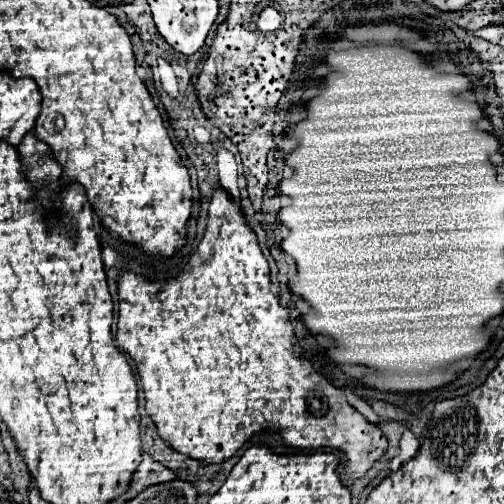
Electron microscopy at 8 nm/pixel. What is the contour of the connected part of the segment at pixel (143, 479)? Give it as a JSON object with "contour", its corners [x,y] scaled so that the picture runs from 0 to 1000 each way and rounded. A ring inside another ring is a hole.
{"contour":[[[282,897],[282,917],[270,929],[270,937],[262,940],[262,956],[258,956],[254,972],[246,980],[238,980],[238,984],[246,992],[254,992],[254,988],[266,988],[274,980],[274,972],[286,972],[290,964],[333,956],[333,952],[345,952],[345,948],[349,948],[349,937],[345,933],[329,929],[325,921],[302,913],[298,901]]]}

